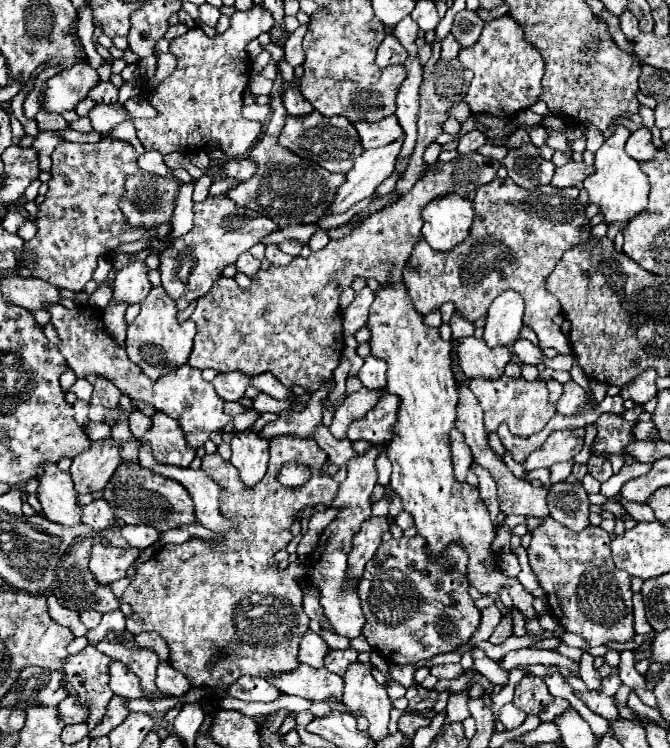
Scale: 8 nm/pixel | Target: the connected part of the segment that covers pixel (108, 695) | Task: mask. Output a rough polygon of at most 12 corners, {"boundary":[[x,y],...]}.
{"boundary":[[88,645],[68,655],[62,687],[86,705],[86,725],[102,723],[112,699],[108,663]]}

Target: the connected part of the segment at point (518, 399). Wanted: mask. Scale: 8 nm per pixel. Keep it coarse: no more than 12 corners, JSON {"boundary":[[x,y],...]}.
{"boundary":[[472,379],[486,431],[518,437],[556,415],[546,381]]}

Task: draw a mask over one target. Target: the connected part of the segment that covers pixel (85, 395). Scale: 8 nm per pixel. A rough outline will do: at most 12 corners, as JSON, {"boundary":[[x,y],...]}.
{"boundary":[[76,379],[70,387],[78,399],[90,403],[92,385],[86,379]]}

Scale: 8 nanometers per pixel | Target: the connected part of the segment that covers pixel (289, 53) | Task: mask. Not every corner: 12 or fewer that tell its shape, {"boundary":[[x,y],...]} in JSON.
{"boundary":[[310,23],[290,33],[284,55],[292,67],[305,60],[302,41]]}

